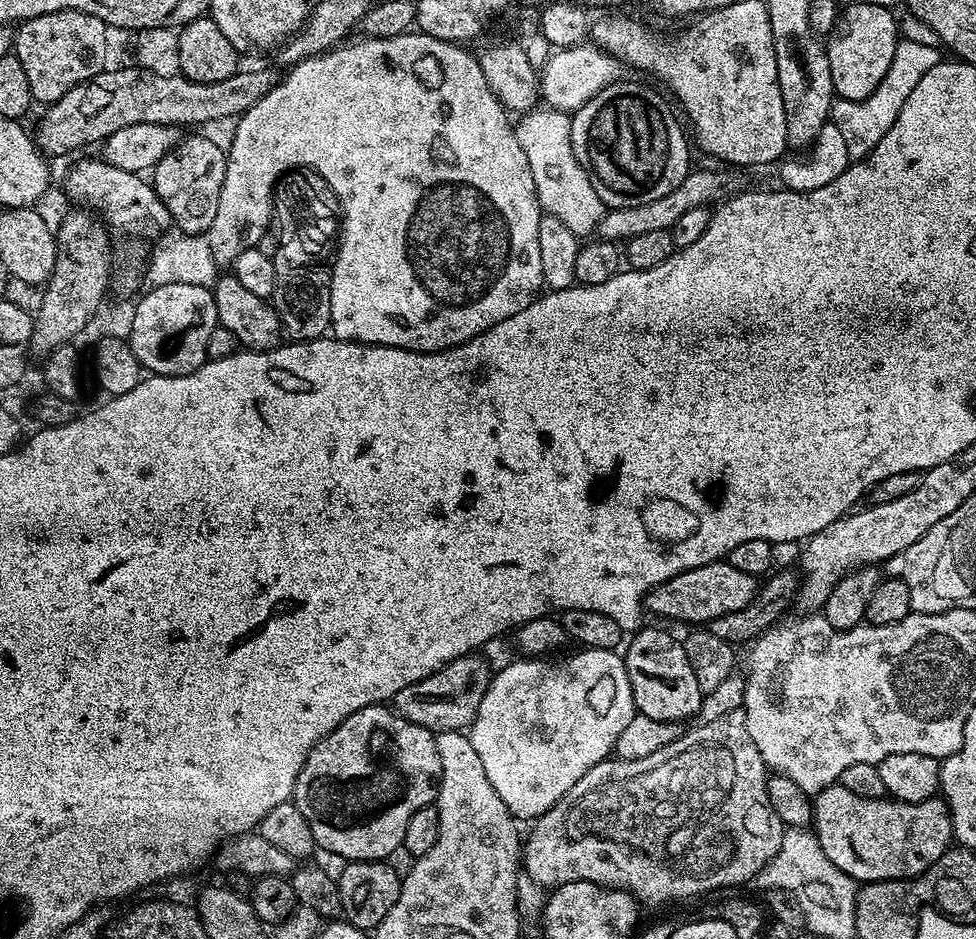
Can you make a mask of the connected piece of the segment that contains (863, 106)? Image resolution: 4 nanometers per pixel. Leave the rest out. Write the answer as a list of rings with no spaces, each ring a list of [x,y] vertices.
[[[901,39],[894,50],[894,62],[890,62],[890,70],[886,74],[886,78],[882,78],[882,82],[878,86],[878,90],[874,90],[874,94],[870,94],[864,100],[833,99],[830,120],[831,123],[838,126],[838,130],[842,130],[842,138],[846,141],[846,154],[849,161],[855,162],[869,156],[874,150],[874,146],[878,146],[878,142],[882,142],[882,138],[886,138],[886,130],[890,130],[890,126],[894,126],[894,118],[898,118],[898,110],[902,110],[906,98],[910,98],[910,94],[914,91],[914,86],[918,86],[922,74],[934,70],[934,66],[938,66],[942,62],[941,49],[935,43],[932,44],[923,44],[920,40]]]

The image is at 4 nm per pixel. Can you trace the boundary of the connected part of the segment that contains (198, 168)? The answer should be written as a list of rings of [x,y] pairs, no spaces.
[[[185,135],[151,169],[152,189],[162,198],[172,224],[186,235],[206,234],[218,214],[218,198],[222,198],[222,182],[226,182],[226,152],[219,149],[211,135]]]

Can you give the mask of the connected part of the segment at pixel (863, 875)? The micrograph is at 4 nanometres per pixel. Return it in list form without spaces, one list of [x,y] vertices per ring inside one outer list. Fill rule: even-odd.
[[[838,782],[815,793],[811,827],[822,850],[826,850],[826,858],[830,858],[830,862],[834,862],[838,870],[857,882],[910,880],[914,876],[920,876],[930,866],[934,866],[938,858],[942,858],[942,854],[948,851],[954,840],[952,813],[943,799],[933,798],[911,804],[891,798],[858,798],[858,794],[850,794],[850,790],[846,790]]]

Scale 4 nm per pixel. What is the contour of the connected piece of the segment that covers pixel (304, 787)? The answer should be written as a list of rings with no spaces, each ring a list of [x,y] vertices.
[[[371,704],[346,718],[326,738],[322,738],[308,751],[306,762],[296,779],[294,789],[294,803],[298,810],[302,810],[302,818],[310,826],[310,834],[314,834],[317,849],[325,848],[328,852],[333,852],[336,856],[341,856],[341,861],[351,862],[353,860],[382,860],[387,861],[391,852],[400,852],[404,839],[406,838],[406,826],[410,826],[410,818],[418,810],[435,805],[436,796],[440,792],[440,779],[442,778],[442,758],[436,745],[436,737],[431,730],[418,726],[406,718],[402,718],[391,707],[384,704]]]

